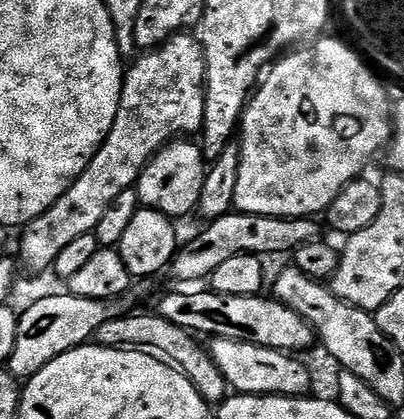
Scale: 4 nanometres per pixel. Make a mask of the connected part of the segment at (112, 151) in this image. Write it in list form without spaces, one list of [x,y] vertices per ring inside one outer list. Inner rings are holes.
[[[189,32],[177,34],[170,42],[164,42],[157,49],[142,53],[140,57],[132,63],[133,67],[128,67],[125,80],[121,84],[121,103],[115,116],[115,124],[107,140],[91,160],[91,164],[87,164],[87,168],[78,176],[75,184],[67,188],[63,196],[59,196],[57,203],[47,208],[43,216],[24,227],[22,234],[25,235],[21,238],[21,258],[19,257],[20,265],[24,269],[26,266],[37,274],[43,273],[44,270],[48,271],[59,252],[67,248],[67,244],[79,240],[79,236],[87,236],[96,231],[103,212],[113,203],[115,196],[119,196],[119,192],[127,192],[136,187],[137,177],[145,171],[145,165],[164,146],[186,136],[200,135],[205,111],[205,57],[200,41]]]

